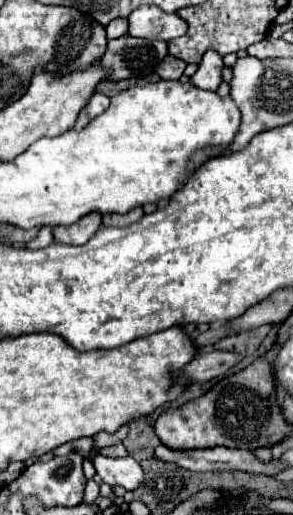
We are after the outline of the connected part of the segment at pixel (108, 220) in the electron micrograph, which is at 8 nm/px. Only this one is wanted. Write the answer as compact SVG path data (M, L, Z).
M136 207L124 215L102 215L102 227L128 227L142 219L142 207Z

